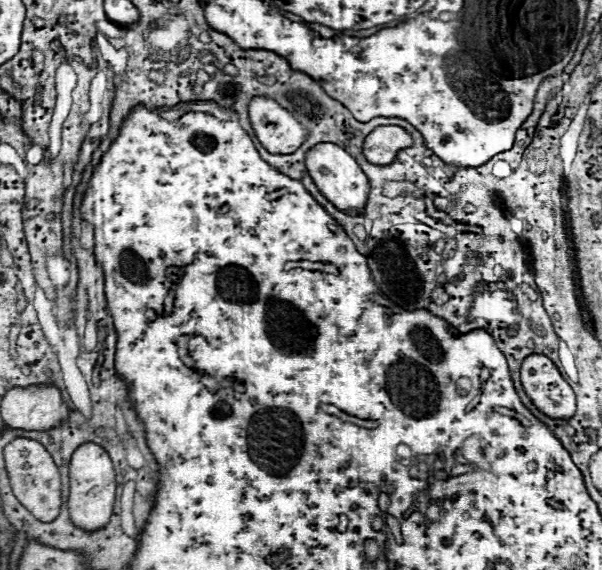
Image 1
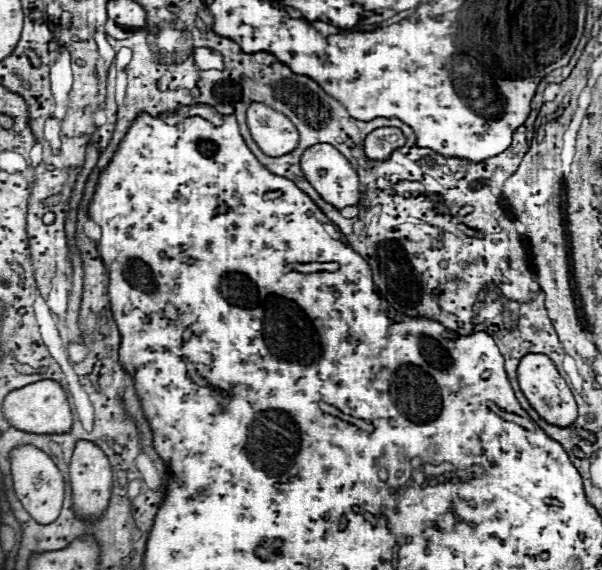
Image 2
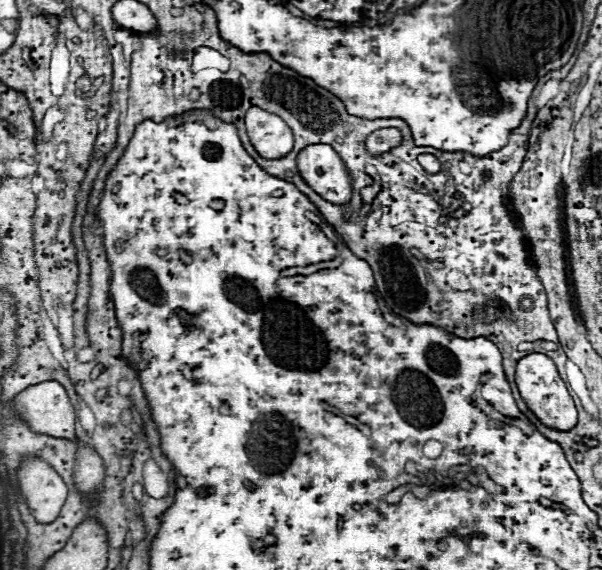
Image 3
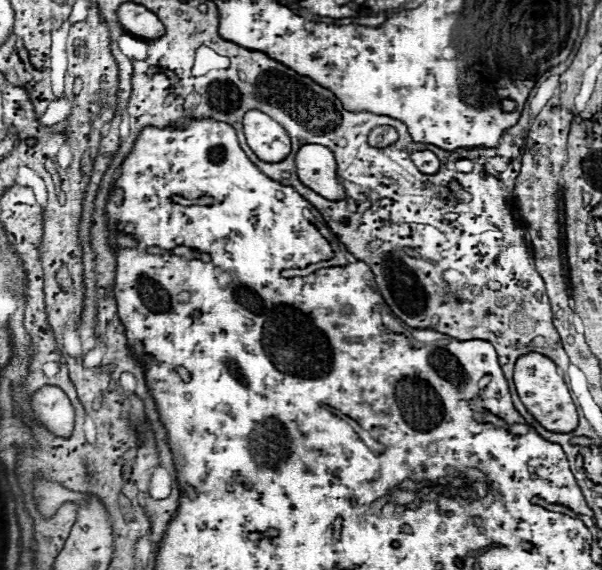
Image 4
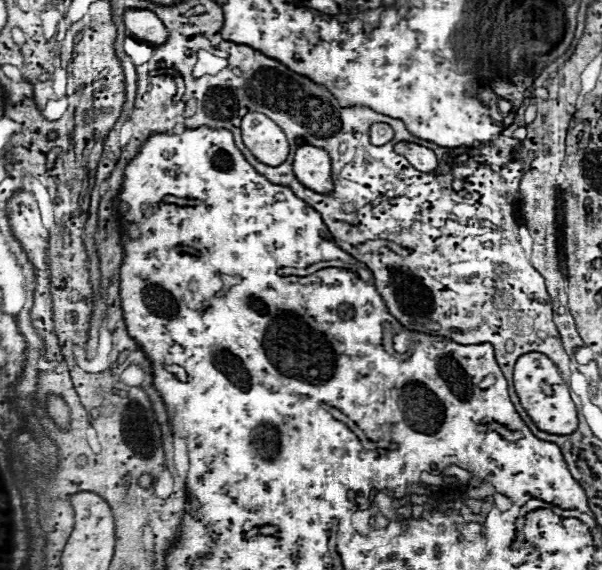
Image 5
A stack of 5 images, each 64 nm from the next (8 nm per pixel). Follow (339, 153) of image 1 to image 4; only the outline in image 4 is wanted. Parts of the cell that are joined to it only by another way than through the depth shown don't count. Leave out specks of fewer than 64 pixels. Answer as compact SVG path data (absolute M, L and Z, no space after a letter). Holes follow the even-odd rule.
M306 144L296 154L298 178L326 200L342 200L346 190L336 174L338 166L330 148L320 144Z

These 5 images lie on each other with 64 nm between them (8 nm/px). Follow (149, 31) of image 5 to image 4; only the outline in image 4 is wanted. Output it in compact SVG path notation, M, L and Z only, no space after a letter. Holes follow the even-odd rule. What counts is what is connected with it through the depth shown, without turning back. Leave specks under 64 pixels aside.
M124 2L120 4L116 14L118 14L118 22L130 34L136 34L142 38L160 38L164 34L164 26L158 20L158 16L148 8L144 8L142 4Z

